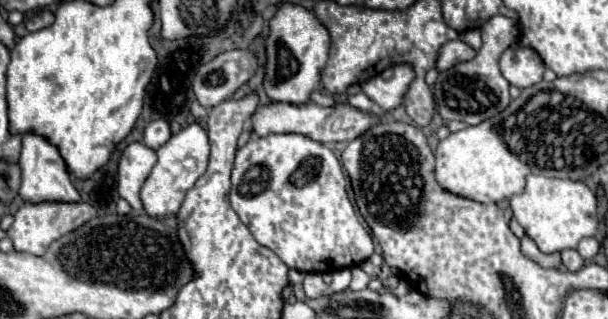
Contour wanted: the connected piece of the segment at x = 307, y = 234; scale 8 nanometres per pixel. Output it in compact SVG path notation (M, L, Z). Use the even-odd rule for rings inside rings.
M299 133L265 135L251 139L237 151L231 175L231 207L247 225L257 243L271 249L291 269L303 273L327 273L355 267L373 255L373 239L357 219L347 197L347 179L333 149Z

